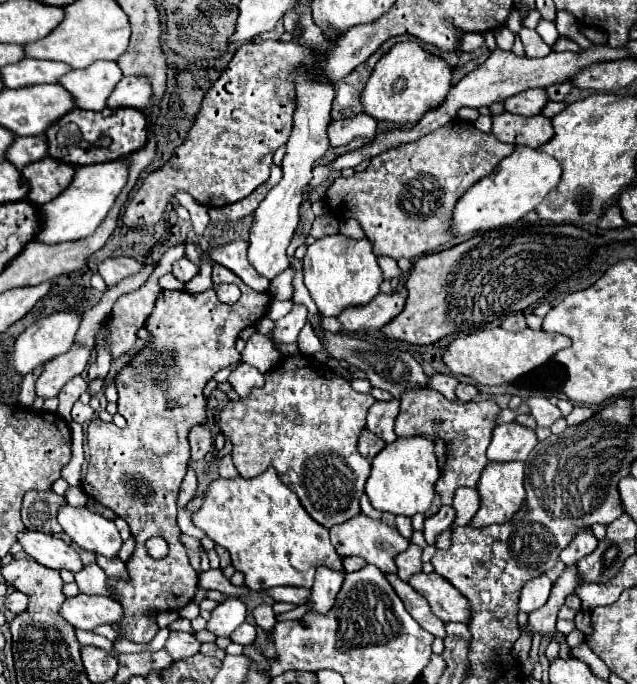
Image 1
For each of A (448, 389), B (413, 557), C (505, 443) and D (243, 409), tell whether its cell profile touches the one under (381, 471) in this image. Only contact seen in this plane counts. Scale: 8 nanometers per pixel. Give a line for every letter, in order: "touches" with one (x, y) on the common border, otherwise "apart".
A: apart
B: apart
C: apart
D: touches (368, 477)

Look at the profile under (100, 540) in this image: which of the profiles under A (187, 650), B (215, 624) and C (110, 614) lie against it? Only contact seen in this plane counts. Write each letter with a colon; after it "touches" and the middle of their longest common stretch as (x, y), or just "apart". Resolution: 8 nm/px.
A: apart
B: apart
C: apart

